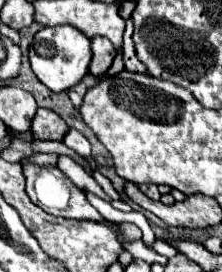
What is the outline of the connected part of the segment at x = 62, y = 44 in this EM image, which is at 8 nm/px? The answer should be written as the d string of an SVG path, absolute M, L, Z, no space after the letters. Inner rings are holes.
M55 26L55 28L43 28L35 34L31 50L31 68L35 76L53 92L63 92L69 90L71 86L79 84L83 76L89 72L89 62L91 62L91 46L89 38L81 34L73 26Z

